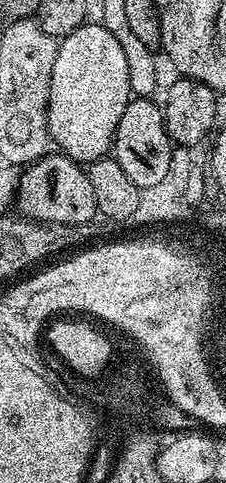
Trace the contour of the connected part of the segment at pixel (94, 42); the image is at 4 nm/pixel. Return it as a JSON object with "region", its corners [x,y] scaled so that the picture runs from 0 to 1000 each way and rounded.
{"region":[[[376,50],[261,81],[212,209],[212,282],[261,317],[358,340],[465,325],[500,308],[522,248],[580,201],[558,114],[469,58]]]}

